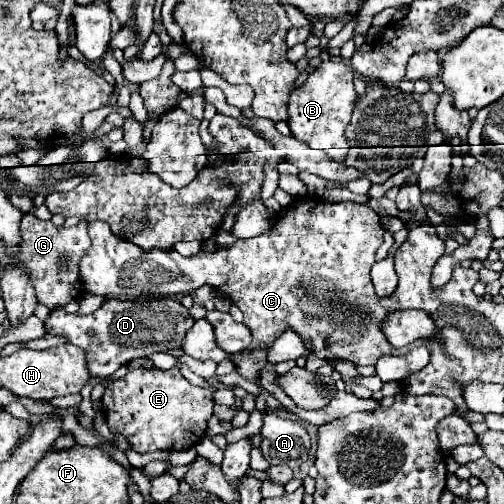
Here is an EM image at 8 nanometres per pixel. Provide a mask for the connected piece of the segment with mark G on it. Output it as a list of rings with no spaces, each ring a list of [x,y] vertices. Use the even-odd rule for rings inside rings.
[[[24,214],[20,222],[20,234],[22,234],[22,242],[20,242],[20,250],[16,252],[16,258],[24,262],[24,268],[32,278],[40,304],[54,310],[80,298],[84,290],[78,276],[78,262],[80,262],[80,254],[84,254],[84,250],[88,250],[90,246],[90,238],[86,234],[86,222],[80,222],[74,228],[66,228],[66,226],[56,228],[50,220],[38,220],[34,214]],[[64,256],[70,258],[68,272],[60,272],[56,268]]]

